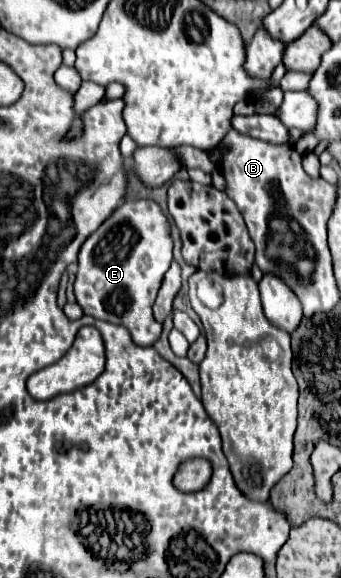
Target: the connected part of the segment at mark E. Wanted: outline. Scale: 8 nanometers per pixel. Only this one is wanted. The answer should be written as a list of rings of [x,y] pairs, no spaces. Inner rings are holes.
[[[138,199],[138,201],[124,201],[116,213],[104,221],[82,245],[78,253],[78,273],[74,281],[74,295],[78,305],[82,307],[84,315],[92,315],[96,319],[122,325],[130,331],[136,345],[154,345],[154,341],[162,333],[162,325],[152,315],[152,305],[156,293],[160,289],[162,277],[168,271],[172,261],[172,237],[170,237],[170,221],[162,213],[160,205],[152,199]]]

